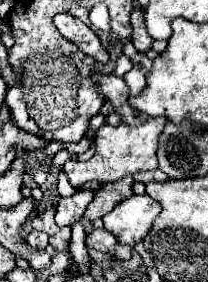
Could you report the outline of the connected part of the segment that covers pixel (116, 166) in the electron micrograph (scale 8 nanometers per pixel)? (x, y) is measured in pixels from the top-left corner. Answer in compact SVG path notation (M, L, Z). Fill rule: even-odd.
M150 118L148 122L140 124L140 126L128 126L128 124L120 124L120 126L100 126L96 132L96 154L88 160L88 162L66 162L62 166L62 170L68 176L68 182L74 188L80 188L86 182L114 182L124 178L126 174L136 174L140 170L156 170L158 162L156 162L156 150L158 150L158 138L162 134L166 120L164 118Z

